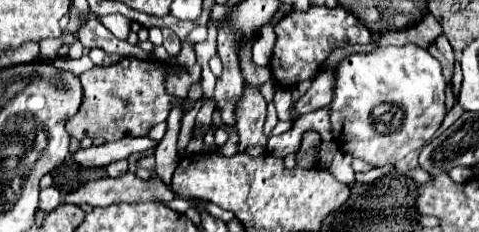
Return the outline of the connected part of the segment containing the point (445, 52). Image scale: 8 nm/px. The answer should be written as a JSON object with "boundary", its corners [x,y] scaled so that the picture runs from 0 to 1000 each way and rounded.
{"boundary":[[[921,147],[921,155],[912,155],[912,172],[908,172],[891,216],[921,267],[921,284],[925,284],[925,328],[929,328],[929,345],[937,353],[942,328],[946,328],[946,267],[950,267],[946,207],[942,207],[937,172]]]}

